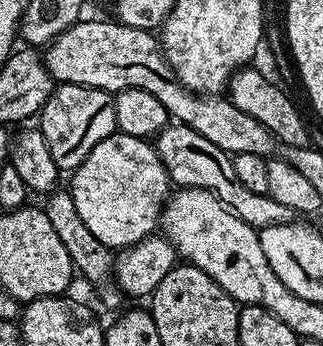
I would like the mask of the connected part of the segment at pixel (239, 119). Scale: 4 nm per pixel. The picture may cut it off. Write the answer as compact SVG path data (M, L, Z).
M83 18L72 25L44 51L44 66L58 83L75 83L117 93L128 89L144 89L152 93L168 112L171 120L196 129L200 137L229 152L231 156L247 151L267 157L275 154L276 140L261 119L248 117L229 98L200 95L187 91L170 67L162 51L159 36L154 31L136 29L117 21Z

